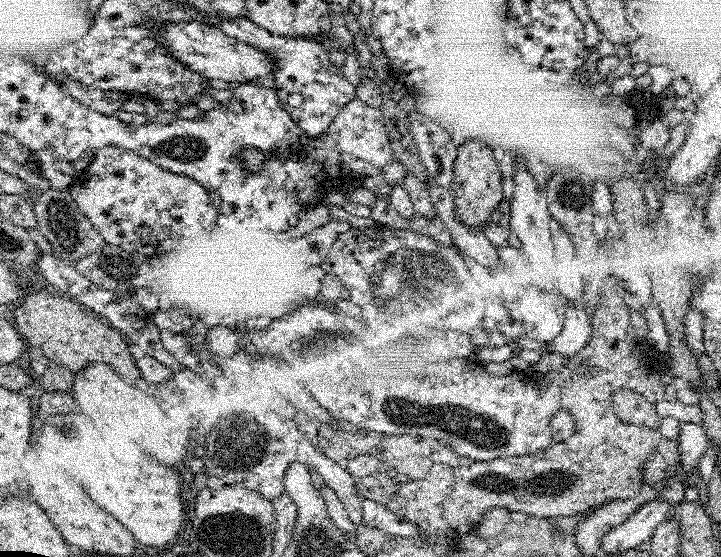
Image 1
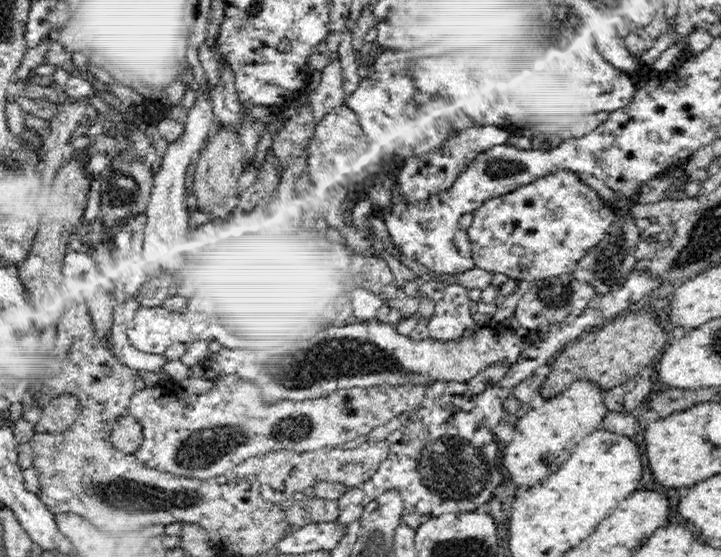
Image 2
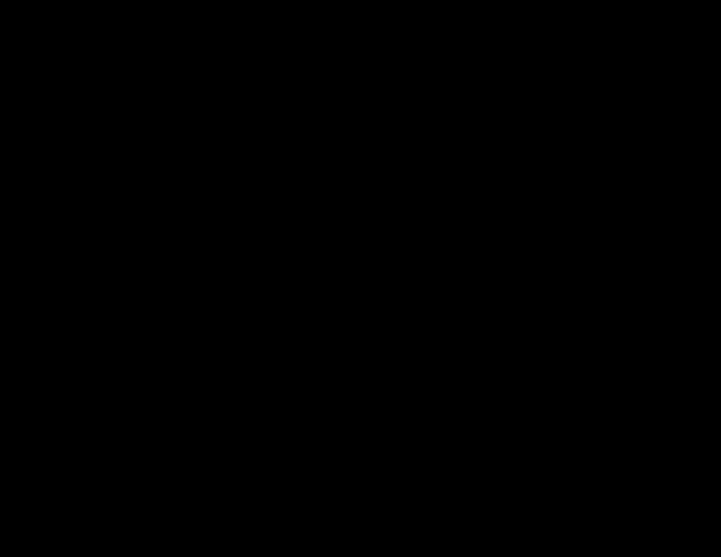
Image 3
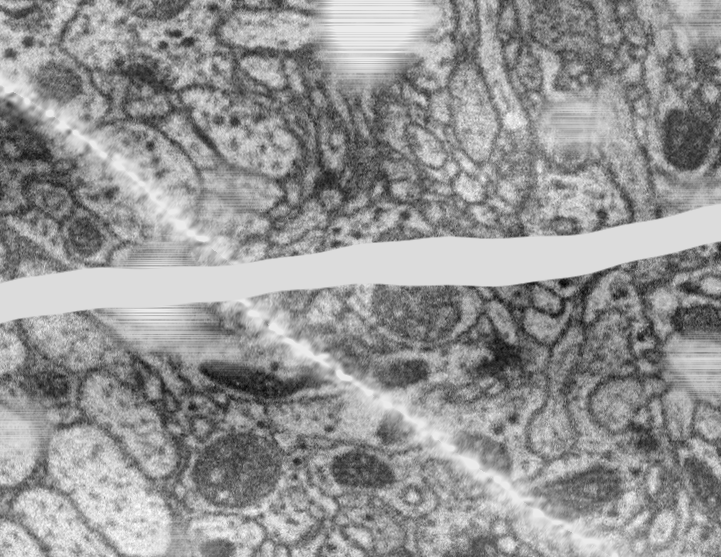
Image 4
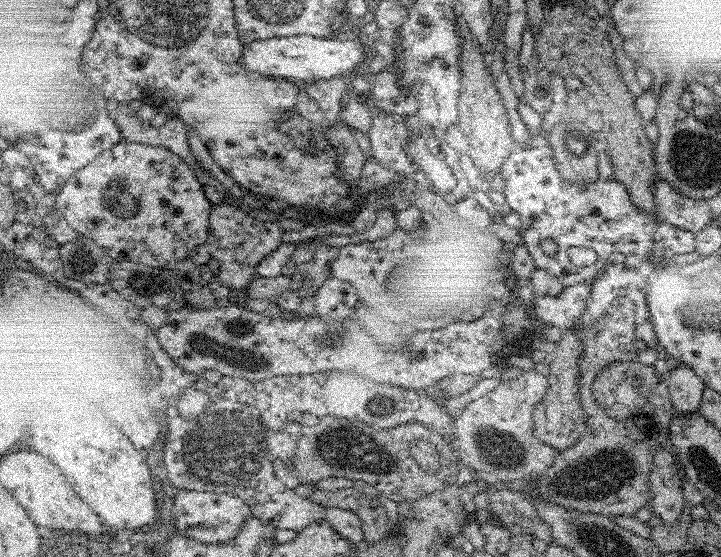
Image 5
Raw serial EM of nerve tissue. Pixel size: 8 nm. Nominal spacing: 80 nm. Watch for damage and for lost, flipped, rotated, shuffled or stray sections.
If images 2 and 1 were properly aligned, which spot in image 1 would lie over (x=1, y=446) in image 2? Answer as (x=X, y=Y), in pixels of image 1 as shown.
(x=688, y=437)

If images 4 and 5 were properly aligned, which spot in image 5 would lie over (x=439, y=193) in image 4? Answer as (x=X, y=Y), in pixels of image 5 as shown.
(x=451, y=221)

